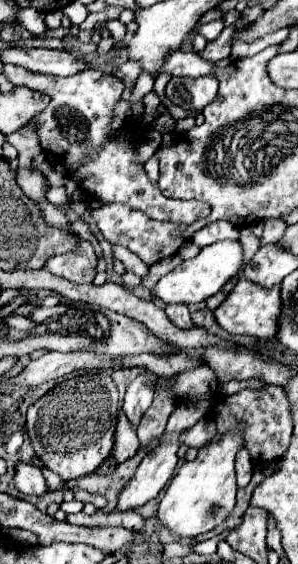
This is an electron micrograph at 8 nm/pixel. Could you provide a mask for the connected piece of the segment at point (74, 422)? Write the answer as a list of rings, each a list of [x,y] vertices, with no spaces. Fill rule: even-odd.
[[[108,372],[76,376],[58,384],[28,408],[26,430],[36,456],[62,480],[92,474],[114,446],[116,410],[118,390]]]

